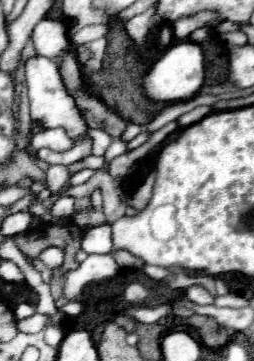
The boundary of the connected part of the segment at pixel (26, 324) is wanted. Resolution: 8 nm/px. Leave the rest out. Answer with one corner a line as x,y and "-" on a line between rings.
34,314
30,318
24,318
24,320
18,320
18,328
20,332
28,332
28,334
36,334
40,332
42,328
46,328
50,324
50,318
46,314

